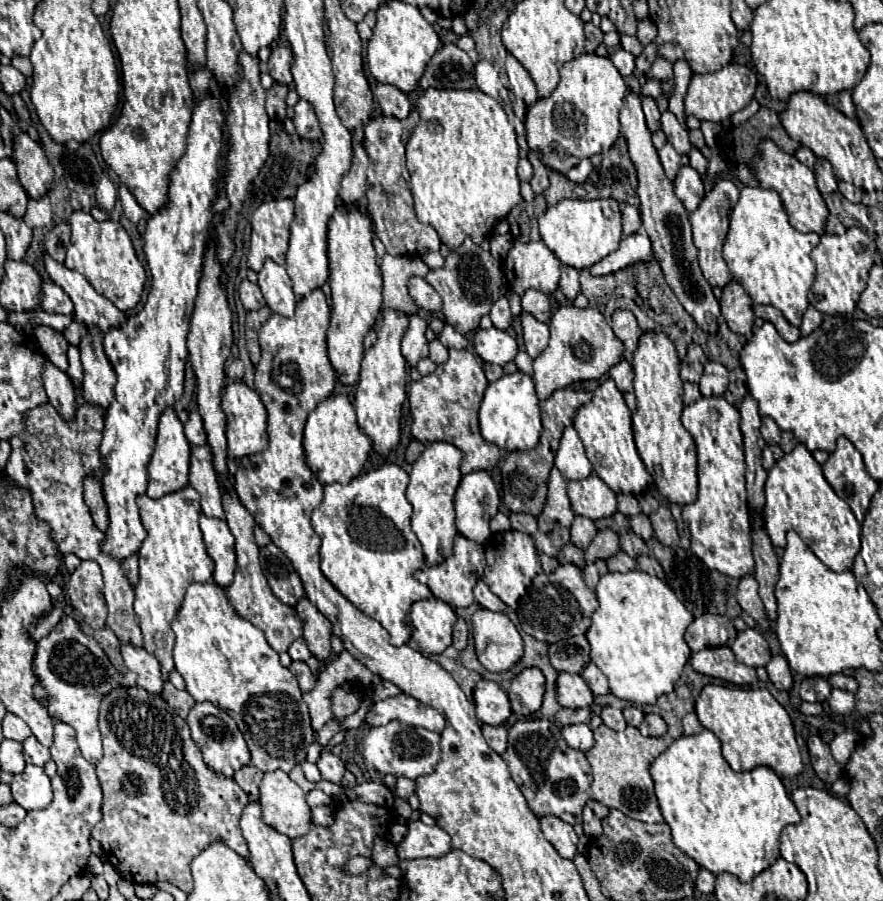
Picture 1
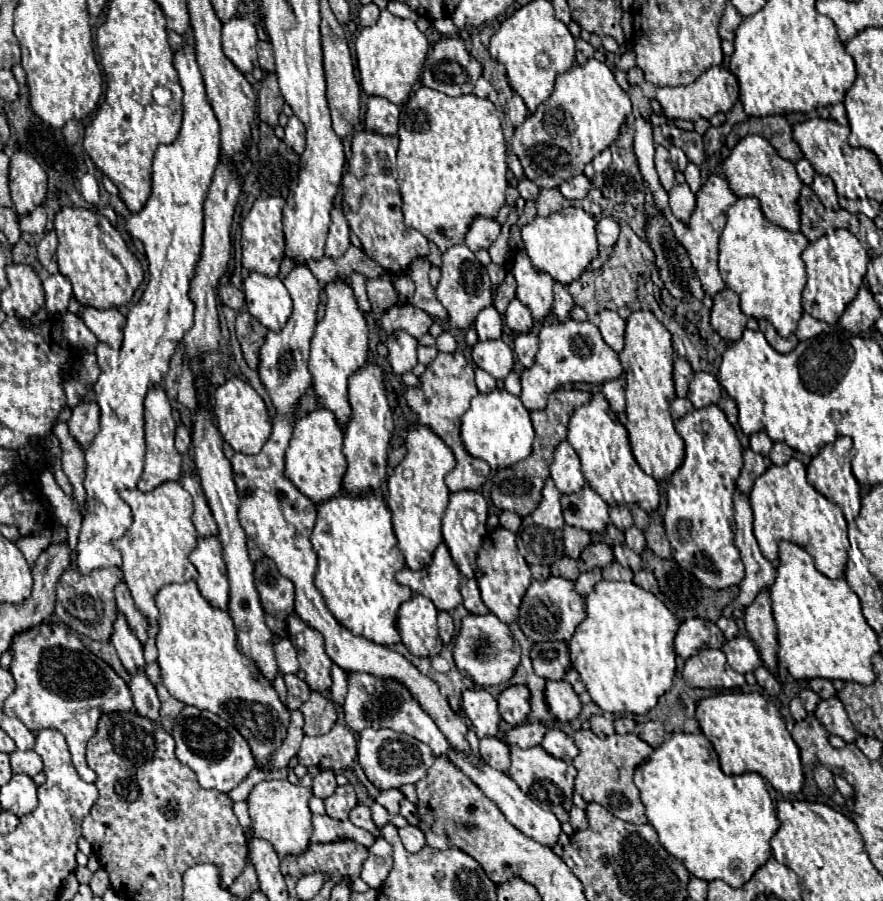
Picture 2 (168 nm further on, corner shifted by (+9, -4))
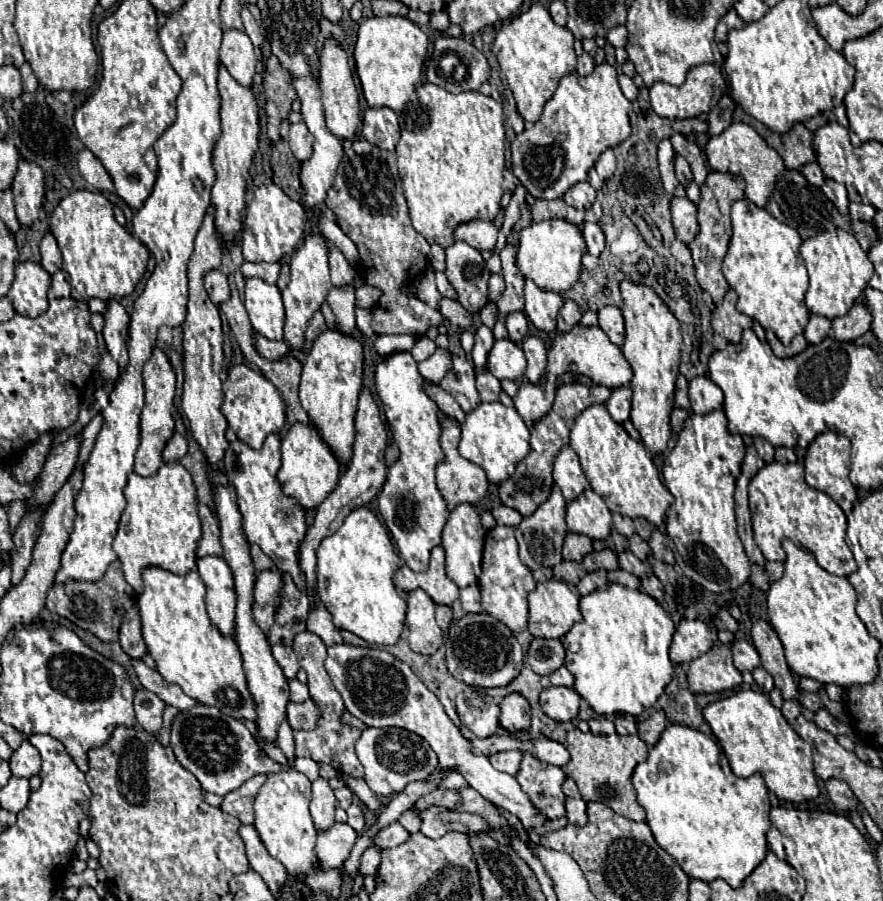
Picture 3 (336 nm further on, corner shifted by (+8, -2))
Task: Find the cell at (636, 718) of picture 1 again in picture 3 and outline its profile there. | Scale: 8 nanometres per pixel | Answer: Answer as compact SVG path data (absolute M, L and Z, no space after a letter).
M627 715L617 717L617 719L615 719L615 727L617 727L617 733L619 733L619 735L635 735L635 733L637 733L637 723L635 723L635 719L633 719L633 717L627 717Z

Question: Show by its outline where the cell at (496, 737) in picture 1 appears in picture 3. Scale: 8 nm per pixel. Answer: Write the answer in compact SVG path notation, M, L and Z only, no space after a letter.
M503 751L503 753L495 753L489 755L491 765L497 771L505 771L509 775L517 775L519 771L519 761L521 761L521 751Z

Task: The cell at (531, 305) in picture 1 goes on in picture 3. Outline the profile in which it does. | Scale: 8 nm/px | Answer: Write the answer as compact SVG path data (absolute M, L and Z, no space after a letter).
M513 311L507 315L507 331L509 331L509 337L511 341L519 343L527 337L527 331L529 331L529 325L527 325L527 317L523 311Z

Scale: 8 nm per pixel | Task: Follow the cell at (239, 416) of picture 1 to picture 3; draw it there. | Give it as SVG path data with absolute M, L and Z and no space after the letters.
M237 365L229 371L223 381L223 405L221 413L225 415L229 429L235 431L239 441L247 443L251 449L261 449L265 437L269 433L279 433L285 423L285 403L279 391L259 373L249 369L247 365Z

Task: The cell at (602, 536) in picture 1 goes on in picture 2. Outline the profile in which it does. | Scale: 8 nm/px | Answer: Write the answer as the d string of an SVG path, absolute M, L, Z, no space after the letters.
M592 543L588 545L588 549L584 549L584 553L580 555L580 563L582 563L582 569L588 571L588 569L594 569L594 567L606 567L614 561L614 555L612 555L612 549L606 545L606 543Z

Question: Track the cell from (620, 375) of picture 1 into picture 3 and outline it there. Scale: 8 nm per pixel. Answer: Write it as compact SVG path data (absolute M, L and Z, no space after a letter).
M623 385L623 387L613 389L609 401L605 403L605 407L607 407L607 411L611 413L611 417L617 423L627 421L629 419L629 411L631 411L631 387Z

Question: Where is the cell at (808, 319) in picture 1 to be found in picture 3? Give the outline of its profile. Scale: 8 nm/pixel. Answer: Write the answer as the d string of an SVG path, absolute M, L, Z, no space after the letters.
M811 315L809 323L805 327L805 339L809 343L821 343L827 337L829 329L831 329L831 321L829 319L819 317L819 315Z

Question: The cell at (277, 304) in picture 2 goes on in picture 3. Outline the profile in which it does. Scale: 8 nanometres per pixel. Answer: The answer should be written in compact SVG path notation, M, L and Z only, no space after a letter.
M257 277L247 279L245 307L249 313L251 325L259 335L275 341L283 339L285 309L283 309L281 291L277 285L271 285Z

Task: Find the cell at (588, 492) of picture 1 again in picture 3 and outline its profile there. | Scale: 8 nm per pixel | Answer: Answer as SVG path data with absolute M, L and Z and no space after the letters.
M585 489L575 501L567 503L567 527L569 531L587 535L589 539L605 539L611 533L611 511L593 489Z

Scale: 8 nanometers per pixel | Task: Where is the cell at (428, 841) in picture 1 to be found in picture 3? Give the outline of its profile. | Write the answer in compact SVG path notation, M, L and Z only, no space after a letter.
M391 823L387 829L381 829L377 833L375 845L379 849L391 849L391 847L397 847L397 845L405 843L405 839L409 839L409 831L405 831L401 823Z

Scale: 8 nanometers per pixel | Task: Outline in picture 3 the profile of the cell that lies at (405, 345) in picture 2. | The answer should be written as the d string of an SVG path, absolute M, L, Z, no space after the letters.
M409 351L385 357L375 371L377 393L401 451L399 459L389 467L387 481L379 493L379 511L393 535L399 555L413 571L425 571L425 567L429 567L429 553L441 543L441 531L449 517L447 503L435 483L435 469L445 461L445 453L439 445L439 409L423 391L423 381L425 379L419 375L417 363Z

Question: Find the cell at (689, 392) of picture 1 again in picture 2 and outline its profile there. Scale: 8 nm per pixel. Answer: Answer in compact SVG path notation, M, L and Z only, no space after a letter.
M676 397L676 399L672 401L672 405L670 405L670 411L672 411L672 419L678 421L682 415L694 411L694 407L692 407L692 403L690 403L688 399L678 399L678 397Z

